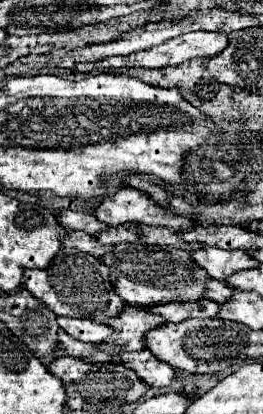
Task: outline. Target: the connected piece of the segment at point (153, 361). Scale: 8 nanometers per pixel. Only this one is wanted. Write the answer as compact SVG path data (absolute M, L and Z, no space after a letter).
M149 349L137 353L119 353L115 363L123 363L125 367L133 367L143 381L149 381L151 387L167 387L175 379L175 369L163 361L159 361Z

